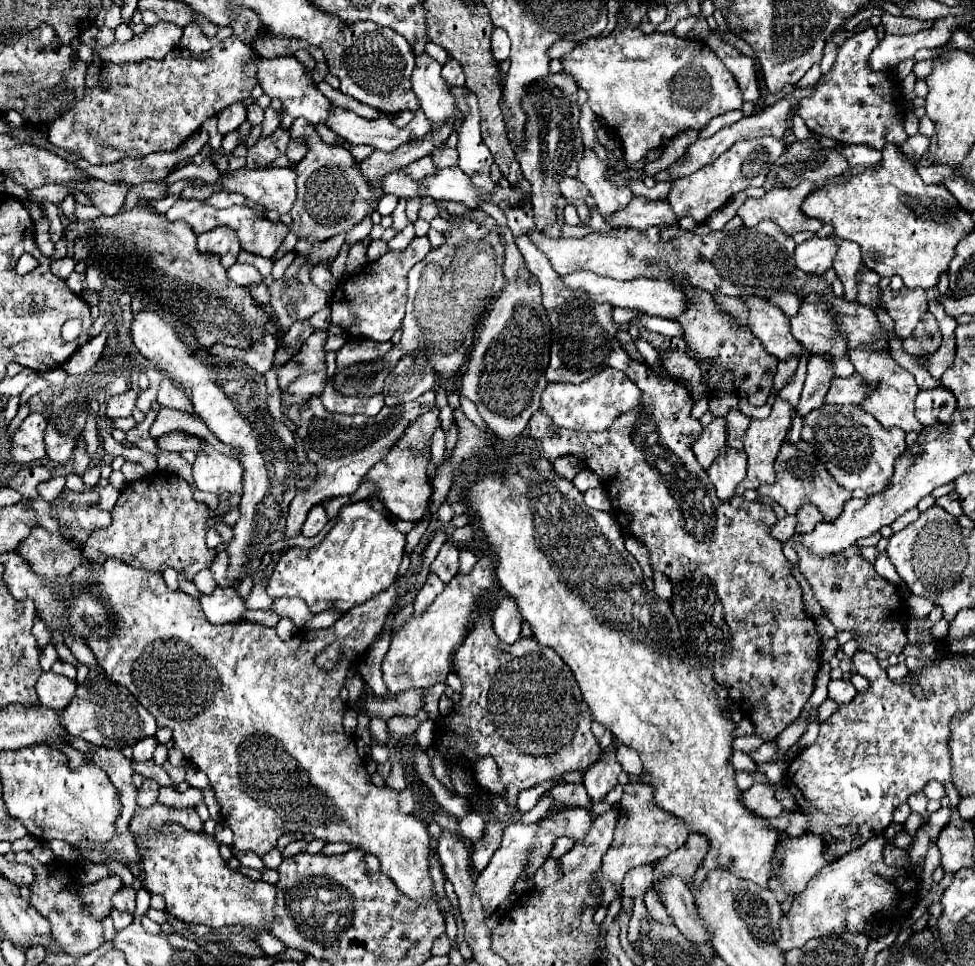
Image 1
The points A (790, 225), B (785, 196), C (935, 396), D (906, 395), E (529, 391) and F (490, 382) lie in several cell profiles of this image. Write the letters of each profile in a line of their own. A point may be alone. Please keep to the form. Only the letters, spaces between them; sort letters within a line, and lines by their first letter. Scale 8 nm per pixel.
A B
C
D
E F

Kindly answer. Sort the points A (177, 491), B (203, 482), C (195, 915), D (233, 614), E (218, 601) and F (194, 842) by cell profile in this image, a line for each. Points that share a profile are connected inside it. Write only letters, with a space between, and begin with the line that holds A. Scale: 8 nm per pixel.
A
B
C F
D E

